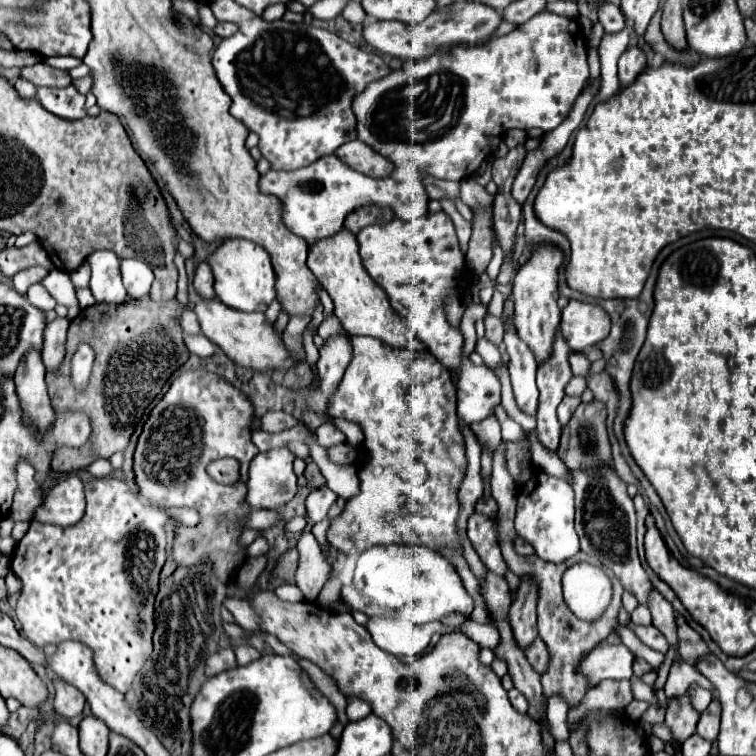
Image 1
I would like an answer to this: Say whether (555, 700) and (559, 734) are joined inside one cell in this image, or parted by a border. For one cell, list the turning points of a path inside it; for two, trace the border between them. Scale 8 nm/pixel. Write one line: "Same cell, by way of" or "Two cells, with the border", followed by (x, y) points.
Same cell, by way of (556, 717)

